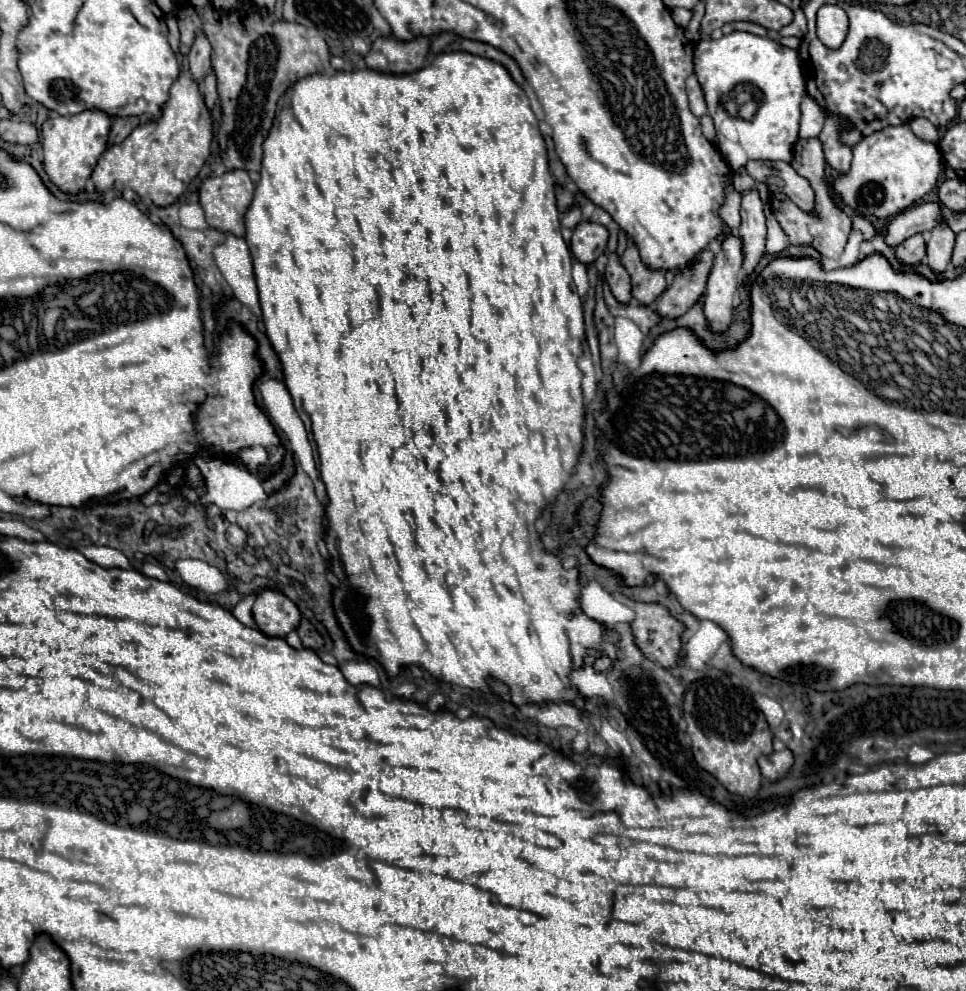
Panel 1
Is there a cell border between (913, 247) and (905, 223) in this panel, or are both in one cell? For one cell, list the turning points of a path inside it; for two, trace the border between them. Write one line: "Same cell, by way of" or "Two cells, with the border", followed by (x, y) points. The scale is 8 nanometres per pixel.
Two cells, with the border (895, 249), (898, 246), (900, 246), (900, 244), (902, 244), (904, 240), (908, 240), (908, 238), (911, 238), (916, 234), (926, 234)

